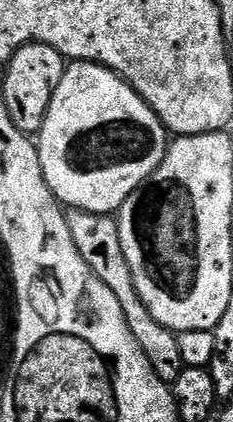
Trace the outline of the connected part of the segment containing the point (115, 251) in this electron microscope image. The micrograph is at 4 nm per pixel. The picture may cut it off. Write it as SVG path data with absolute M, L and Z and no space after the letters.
M74 209L68 213L68 226L70 235L74 235L74 243L90 263L90 271L114 291L118 303L122 303L122 315L126 315L126 323L130 323L130 331L134 339L138 339L138 347L146 351L146 359L150 359L150 367L158 375L158 379L169 383L178 379L186 368L182 359L182 351L178 351L178 336L173 330L168 329L142 303L142 295L138 295L138 287L134 287L134 275L130 271L130 263L126 263L126 251L122 251L122 235L120 234L120 222L115 216L106 213L91 213L82 209Z

